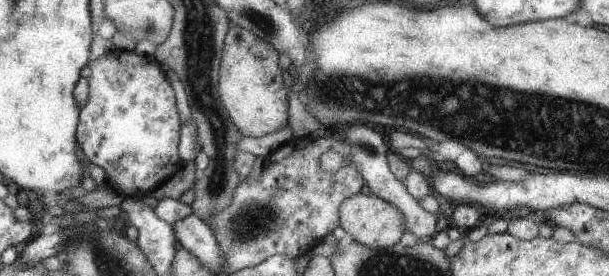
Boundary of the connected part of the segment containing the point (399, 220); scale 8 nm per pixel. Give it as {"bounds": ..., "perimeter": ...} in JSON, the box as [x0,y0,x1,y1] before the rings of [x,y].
{"bounds":[338,192,405,249],"perimeter":[[[359,192],[340,202],[338,222],[344,232],[350,234],[354,241],[376,249],[383,249],[389,247],[390,244],[398,243],[404,232],[405,223],[403,214],[392,203],[381,199],[378,195],[364,195]]]}

